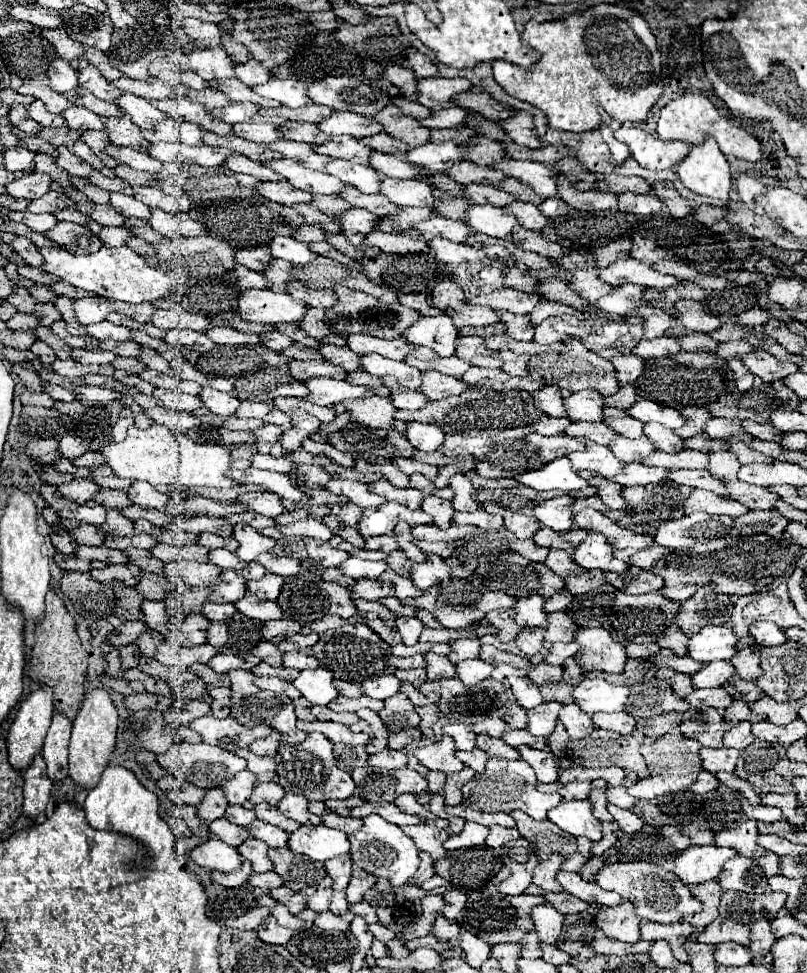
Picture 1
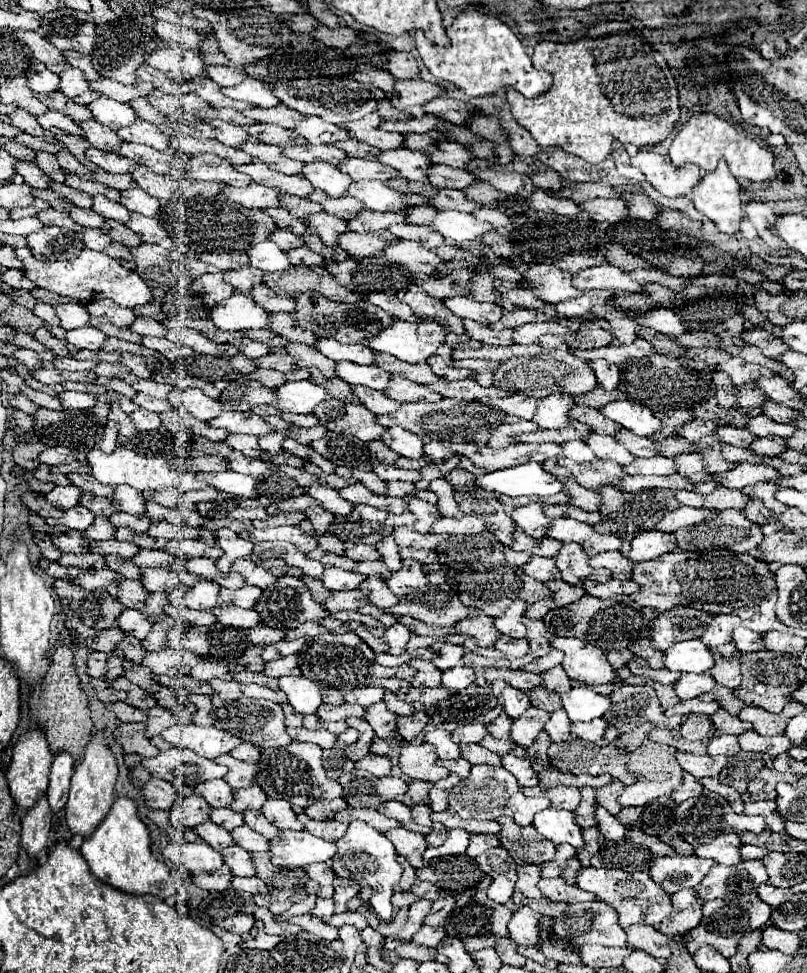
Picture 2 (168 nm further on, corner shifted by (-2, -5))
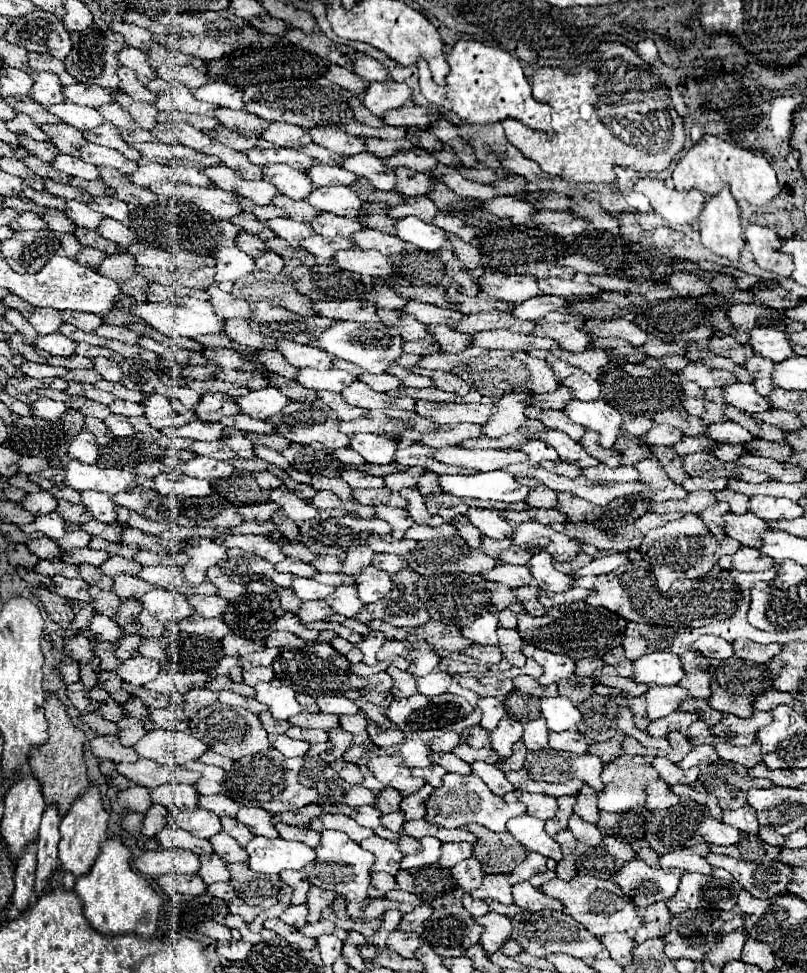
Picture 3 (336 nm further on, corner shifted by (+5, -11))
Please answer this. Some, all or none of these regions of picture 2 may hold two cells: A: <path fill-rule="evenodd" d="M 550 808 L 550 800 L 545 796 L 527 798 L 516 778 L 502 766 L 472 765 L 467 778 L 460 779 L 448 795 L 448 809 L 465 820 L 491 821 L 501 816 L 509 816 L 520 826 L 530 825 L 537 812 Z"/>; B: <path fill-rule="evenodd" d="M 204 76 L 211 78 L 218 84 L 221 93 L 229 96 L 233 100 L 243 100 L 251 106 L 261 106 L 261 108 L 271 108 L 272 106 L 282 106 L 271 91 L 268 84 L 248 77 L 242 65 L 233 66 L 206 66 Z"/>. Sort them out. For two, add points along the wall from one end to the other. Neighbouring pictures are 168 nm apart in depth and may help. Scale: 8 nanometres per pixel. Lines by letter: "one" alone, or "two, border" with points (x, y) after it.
A: one
B: two, border (248, 77), (236, 84), (220, 87)

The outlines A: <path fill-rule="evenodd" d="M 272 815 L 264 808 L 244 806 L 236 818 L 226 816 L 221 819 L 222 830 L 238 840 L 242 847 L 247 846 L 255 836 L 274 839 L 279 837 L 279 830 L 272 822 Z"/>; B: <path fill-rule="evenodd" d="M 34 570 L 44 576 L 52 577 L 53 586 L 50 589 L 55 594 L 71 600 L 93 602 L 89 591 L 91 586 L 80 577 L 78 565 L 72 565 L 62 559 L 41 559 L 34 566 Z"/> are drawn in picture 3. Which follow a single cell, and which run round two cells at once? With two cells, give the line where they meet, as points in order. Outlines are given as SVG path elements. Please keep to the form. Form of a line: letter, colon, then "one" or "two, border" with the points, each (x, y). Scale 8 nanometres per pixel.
A: two, border (236, 817), (245, 825), (255, 835)
B: two, border (52, 577), (56, 574), (70, 578), (79, 577)

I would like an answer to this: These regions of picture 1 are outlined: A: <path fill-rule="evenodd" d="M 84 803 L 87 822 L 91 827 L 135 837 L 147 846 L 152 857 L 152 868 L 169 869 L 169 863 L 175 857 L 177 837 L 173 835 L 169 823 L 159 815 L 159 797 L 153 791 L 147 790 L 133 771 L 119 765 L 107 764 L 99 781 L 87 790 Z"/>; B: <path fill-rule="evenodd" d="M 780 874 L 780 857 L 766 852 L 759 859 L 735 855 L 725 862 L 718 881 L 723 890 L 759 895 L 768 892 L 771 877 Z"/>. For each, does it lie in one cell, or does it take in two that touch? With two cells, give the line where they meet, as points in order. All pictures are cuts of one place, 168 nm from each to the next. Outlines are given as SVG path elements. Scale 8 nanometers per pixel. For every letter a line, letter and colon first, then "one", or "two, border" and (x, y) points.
A: one
B: one

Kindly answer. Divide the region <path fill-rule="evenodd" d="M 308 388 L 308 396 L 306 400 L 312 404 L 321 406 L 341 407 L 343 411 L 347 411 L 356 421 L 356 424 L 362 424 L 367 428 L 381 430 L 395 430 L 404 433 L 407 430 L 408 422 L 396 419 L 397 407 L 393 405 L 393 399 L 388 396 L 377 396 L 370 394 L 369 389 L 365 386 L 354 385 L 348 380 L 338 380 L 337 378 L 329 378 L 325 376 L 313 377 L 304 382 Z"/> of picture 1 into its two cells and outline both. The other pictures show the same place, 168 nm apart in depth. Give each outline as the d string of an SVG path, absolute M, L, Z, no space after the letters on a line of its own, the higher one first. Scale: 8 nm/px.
M319 376L307 379L304 383L308 388L306 400L315 405L339 407L342 401L359 400L370 394L365 386L337 378Z
M367 394L359 400L342 401L339 407L347 411L356 421L367 428L381 430L395 430L404 433L408 422L396 419L397 407L393 405L393 399L388 396Z

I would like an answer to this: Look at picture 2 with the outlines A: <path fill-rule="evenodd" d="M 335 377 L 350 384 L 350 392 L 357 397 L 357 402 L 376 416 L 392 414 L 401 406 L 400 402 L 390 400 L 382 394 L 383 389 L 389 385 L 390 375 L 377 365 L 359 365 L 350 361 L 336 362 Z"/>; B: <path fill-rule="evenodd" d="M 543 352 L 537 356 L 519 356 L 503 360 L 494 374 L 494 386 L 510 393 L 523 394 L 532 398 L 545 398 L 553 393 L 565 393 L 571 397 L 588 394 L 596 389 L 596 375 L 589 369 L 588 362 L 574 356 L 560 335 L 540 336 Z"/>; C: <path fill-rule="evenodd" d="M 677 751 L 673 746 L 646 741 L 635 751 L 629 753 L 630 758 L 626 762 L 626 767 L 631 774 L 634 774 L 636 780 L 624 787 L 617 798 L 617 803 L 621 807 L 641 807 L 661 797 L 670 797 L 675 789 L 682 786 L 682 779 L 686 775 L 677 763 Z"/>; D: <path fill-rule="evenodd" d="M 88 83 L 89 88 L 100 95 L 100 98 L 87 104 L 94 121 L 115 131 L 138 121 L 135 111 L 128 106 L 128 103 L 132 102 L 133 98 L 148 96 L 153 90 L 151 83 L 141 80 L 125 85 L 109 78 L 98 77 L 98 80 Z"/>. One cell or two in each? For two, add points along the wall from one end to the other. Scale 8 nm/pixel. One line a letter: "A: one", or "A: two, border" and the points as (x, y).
A: two, border (351, 387), (360, 384), (381, 391)
B: one
C: one
D: two, border (100, 96), (111, 97), (127, 103)

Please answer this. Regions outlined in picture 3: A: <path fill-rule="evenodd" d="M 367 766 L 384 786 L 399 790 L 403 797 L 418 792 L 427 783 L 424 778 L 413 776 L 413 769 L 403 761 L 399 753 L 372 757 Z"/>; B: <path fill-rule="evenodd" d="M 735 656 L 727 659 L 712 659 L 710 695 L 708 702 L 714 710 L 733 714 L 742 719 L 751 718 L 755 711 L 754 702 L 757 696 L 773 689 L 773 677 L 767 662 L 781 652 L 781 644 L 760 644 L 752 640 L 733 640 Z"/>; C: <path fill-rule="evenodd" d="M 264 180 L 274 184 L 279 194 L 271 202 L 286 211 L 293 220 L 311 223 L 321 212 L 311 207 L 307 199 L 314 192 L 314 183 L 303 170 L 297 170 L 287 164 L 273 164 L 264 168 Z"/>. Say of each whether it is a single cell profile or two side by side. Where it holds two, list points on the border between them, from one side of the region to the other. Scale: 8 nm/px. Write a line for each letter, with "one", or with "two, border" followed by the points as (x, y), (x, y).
A: one
B: two, border (735, 655), (751, 662), (766, 664)
C: two, border (279, 193), (293, 198), (306, 201)

